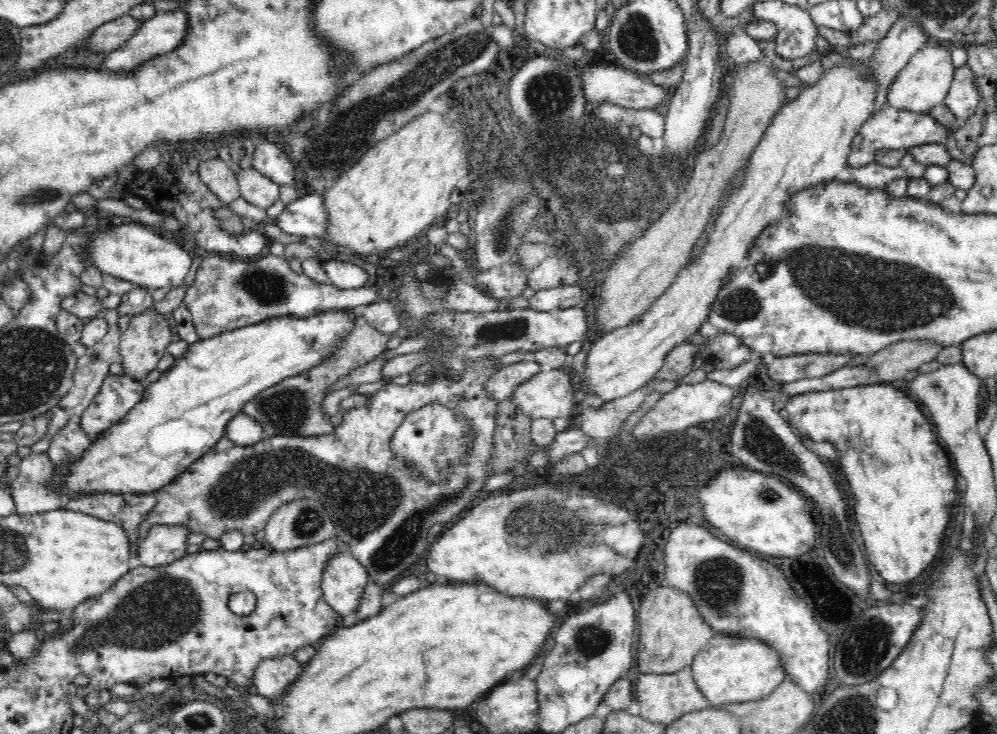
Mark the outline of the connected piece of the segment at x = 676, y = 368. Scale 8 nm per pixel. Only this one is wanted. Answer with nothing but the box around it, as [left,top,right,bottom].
[654,343,698,380]

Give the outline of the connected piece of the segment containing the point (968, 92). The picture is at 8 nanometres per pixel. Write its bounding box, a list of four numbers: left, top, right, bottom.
[945,64,980,123]

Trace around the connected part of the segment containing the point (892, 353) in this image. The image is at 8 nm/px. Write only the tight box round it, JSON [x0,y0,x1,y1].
[864,339,942,383]

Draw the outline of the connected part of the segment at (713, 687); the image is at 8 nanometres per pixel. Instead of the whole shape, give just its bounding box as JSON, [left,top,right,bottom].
[691,634,785,707]

